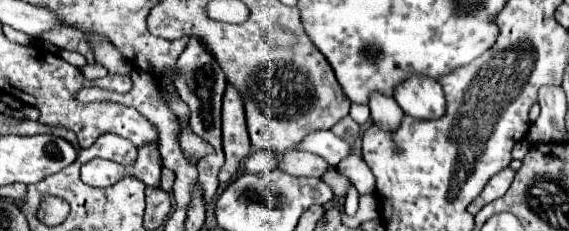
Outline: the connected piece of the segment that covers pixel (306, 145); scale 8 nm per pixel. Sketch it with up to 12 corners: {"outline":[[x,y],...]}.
{"outline":[[331,131],[309,133],[289,151],[309,151],[337,165],[351,147]]}

